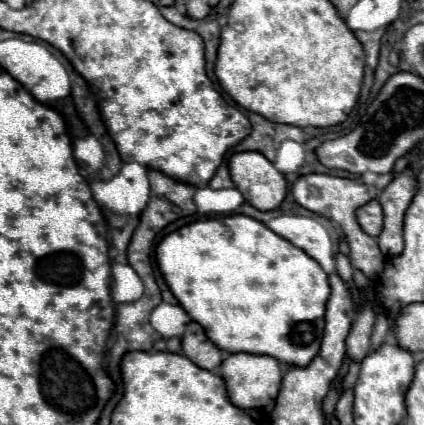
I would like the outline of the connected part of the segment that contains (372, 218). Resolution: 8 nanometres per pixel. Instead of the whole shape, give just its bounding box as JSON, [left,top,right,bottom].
[356,199,382,237]

